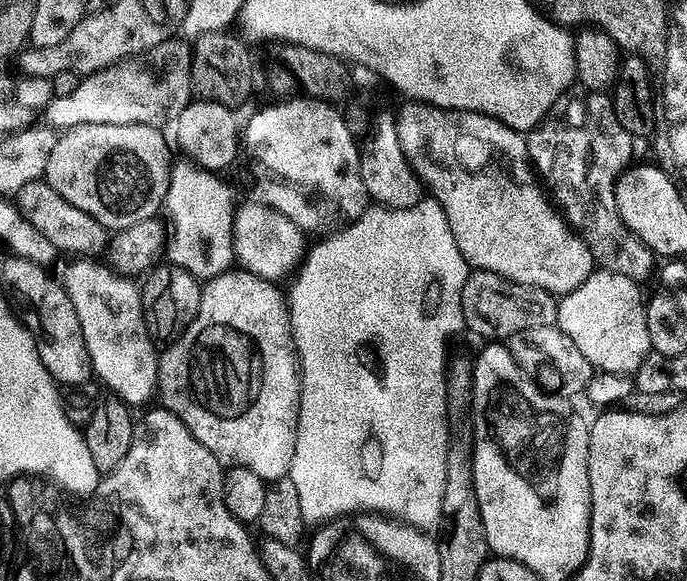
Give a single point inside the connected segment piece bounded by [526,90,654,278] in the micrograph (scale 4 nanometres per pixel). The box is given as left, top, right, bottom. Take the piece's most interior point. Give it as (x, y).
(579, 151)

